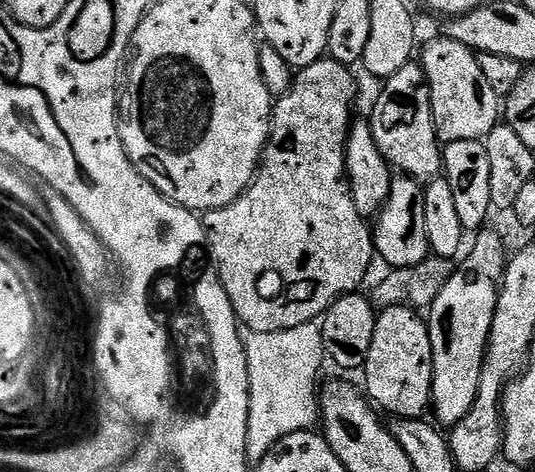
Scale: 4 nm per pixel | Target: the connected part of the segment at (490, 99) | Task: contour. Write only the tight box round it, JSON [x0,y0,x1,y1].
[417,35,501,142]

